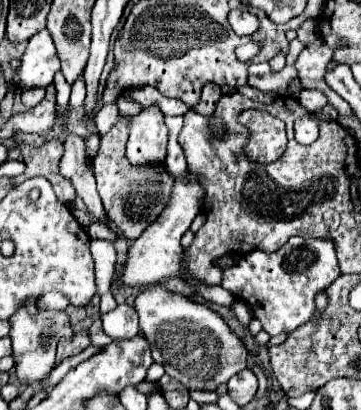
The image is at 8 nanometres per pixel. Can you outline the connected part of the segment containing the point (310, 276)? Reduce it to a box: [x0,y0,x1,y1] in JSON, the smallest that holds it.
[220,237,338,337]

